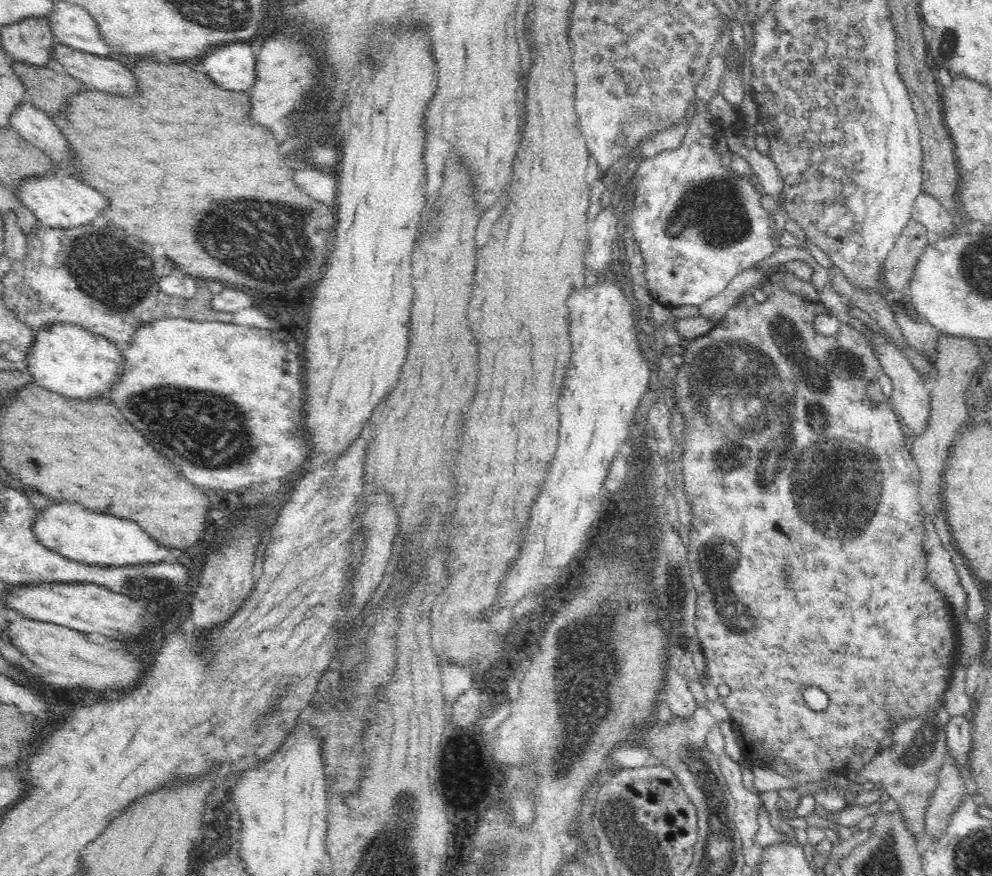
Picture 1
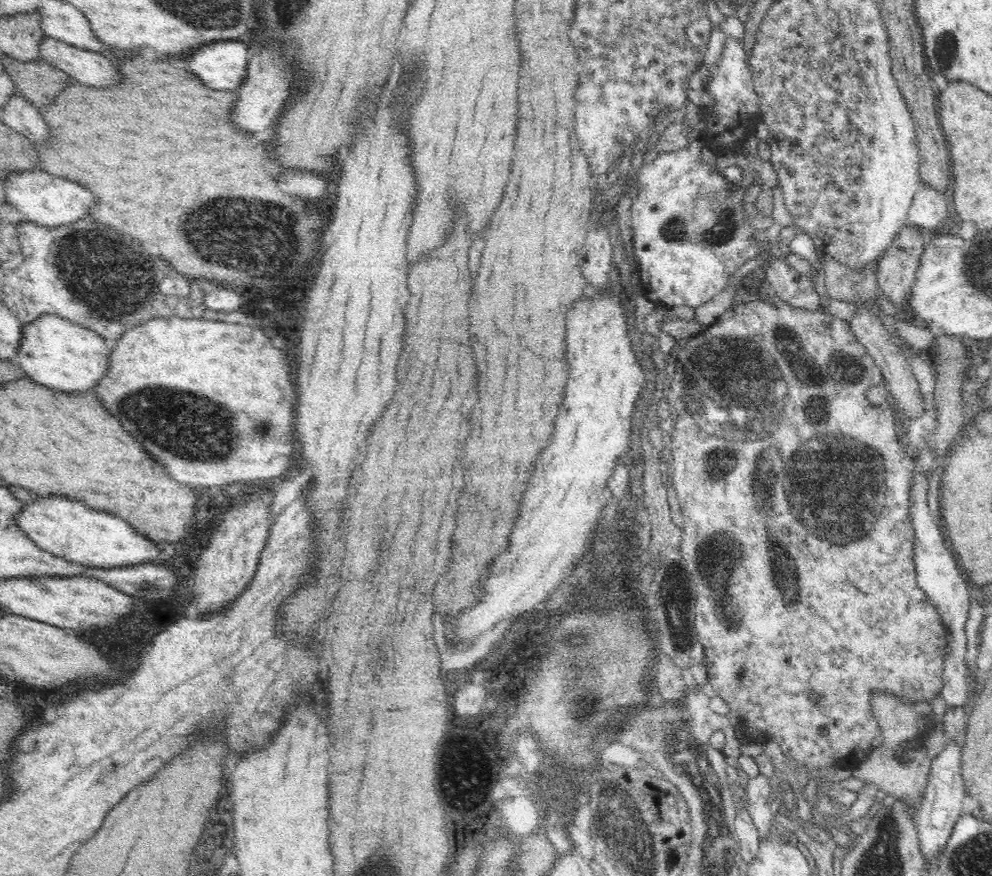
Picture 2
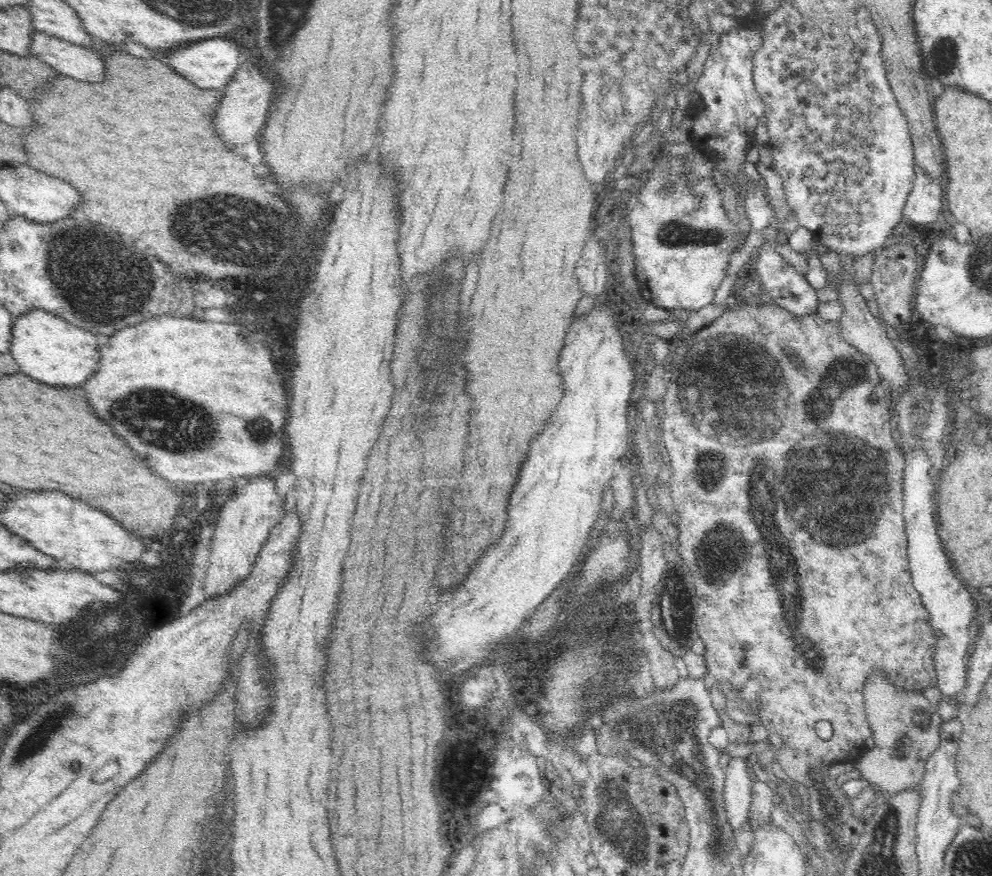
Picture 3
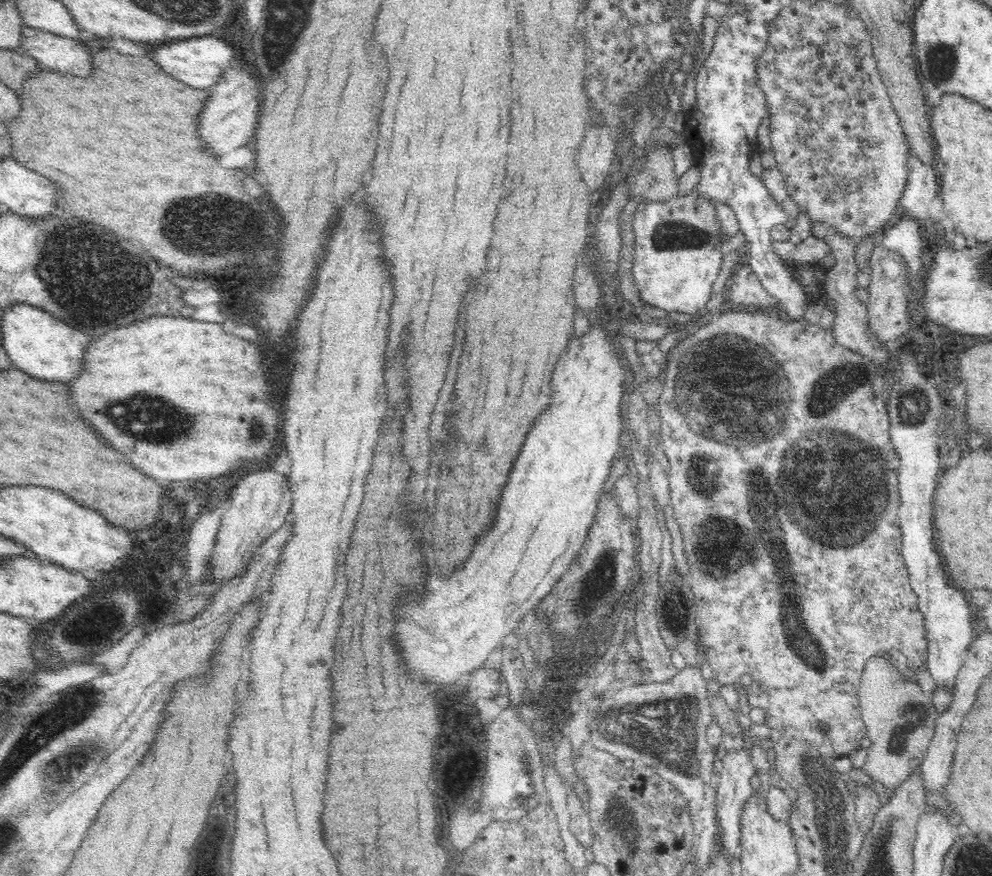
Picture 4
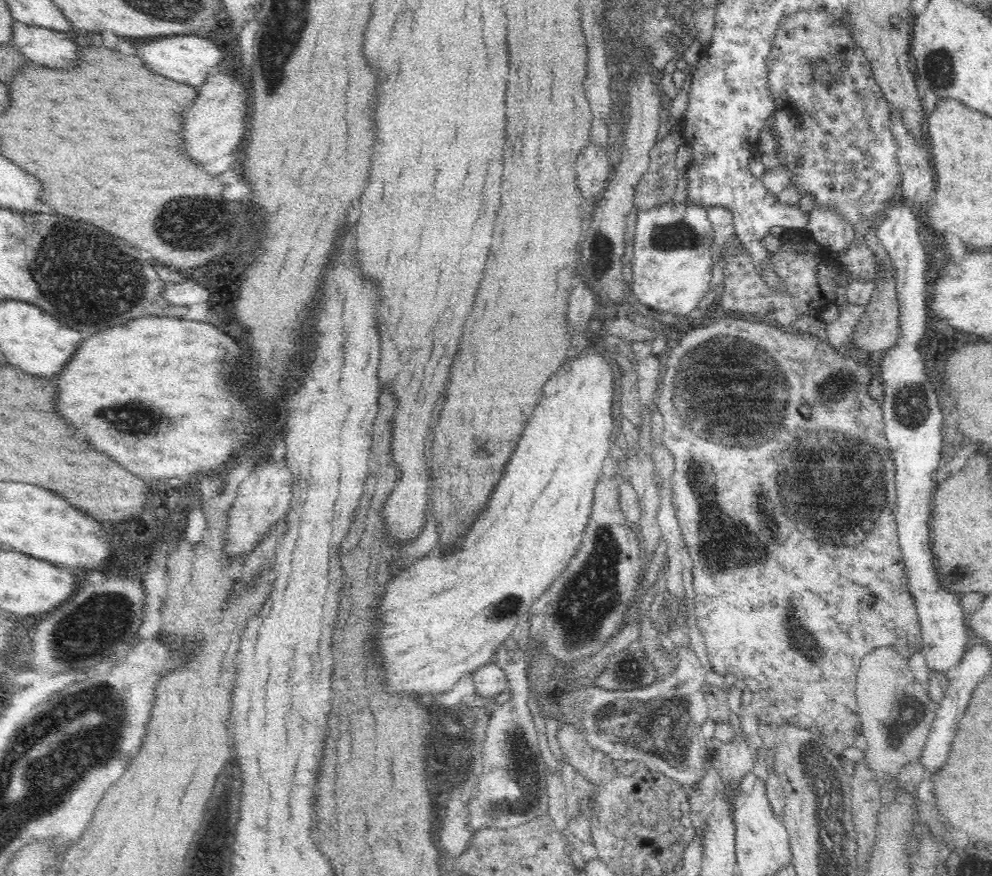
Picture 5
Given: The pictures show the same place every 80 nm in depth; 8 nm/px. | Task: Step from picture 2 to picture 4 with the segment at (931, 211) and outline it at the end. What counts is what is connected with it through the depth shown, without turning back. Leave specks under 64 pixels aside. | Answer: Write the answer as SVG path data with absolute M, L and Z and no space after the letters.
M911 148L908 151L907 166L908 182L899 200L900 209L917 221L928 220L930 204L939 194L936 171L920 157L916 157Z

